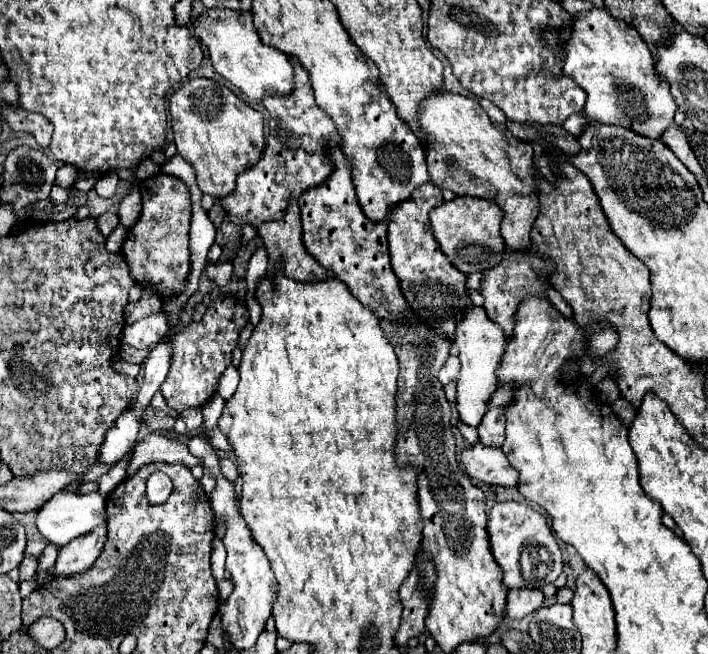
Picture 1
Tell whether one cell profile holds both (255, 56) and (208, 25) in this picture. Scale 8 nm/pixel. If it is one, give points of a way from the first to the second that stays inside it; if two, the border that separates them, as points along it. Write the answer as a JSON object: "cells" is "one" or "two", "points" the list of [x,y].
{"cells":"one","points":[[233,44]]}

